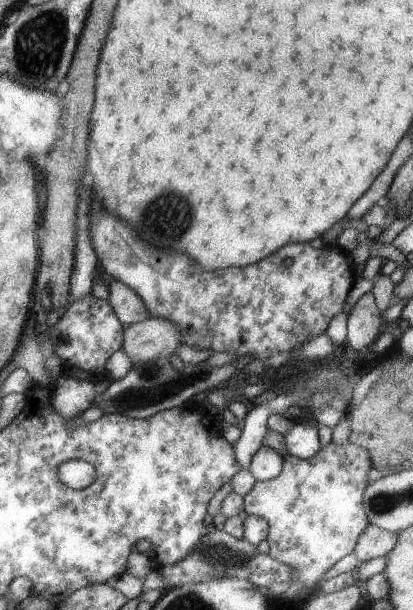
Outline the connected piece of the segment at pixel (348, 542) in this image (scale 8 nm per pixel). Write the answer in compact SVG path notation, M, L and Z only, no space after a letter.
M330 442L309 459L287 456L283 460L282 472L277 477L257 481L253 489L243 496L247 514L258 515L268 521L269 555L293 570L296 576L294 581L300 580L309 588L321 584L326 571L353 552L360 536L370 524L363 507L364 489L370 484L367 480L370 469L371 456L366 449L356 443L342 446Z

